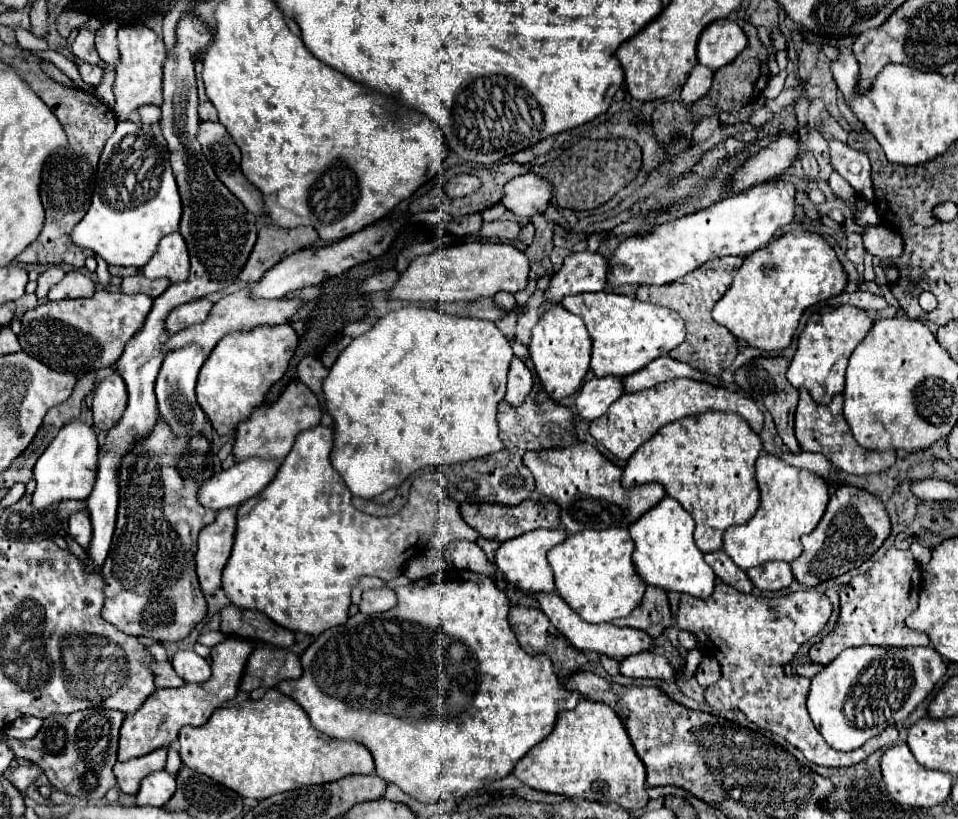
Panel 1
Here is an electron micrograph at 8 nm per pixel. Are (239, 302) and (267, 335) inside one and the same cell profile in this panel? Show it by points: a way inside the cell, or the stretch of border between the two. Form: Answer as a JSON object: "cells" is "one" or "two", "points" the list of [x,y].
{"cells":"two","points":[[206,357],[209,357],[215,346],[224,337],[228,337],[229,334],[249,333],[259,326],[276,326],[288,323]]}

